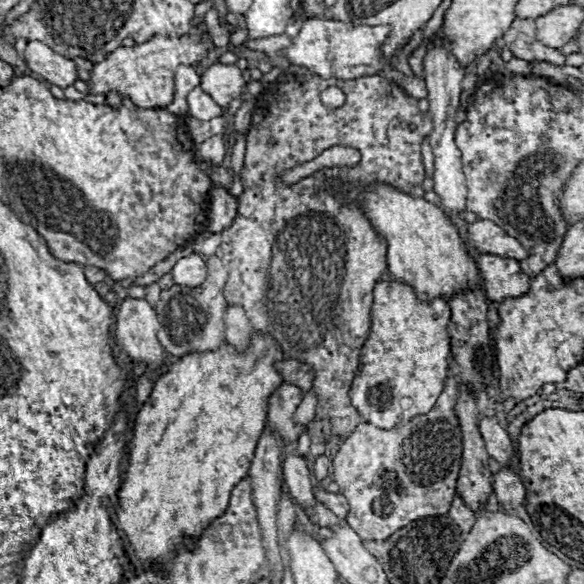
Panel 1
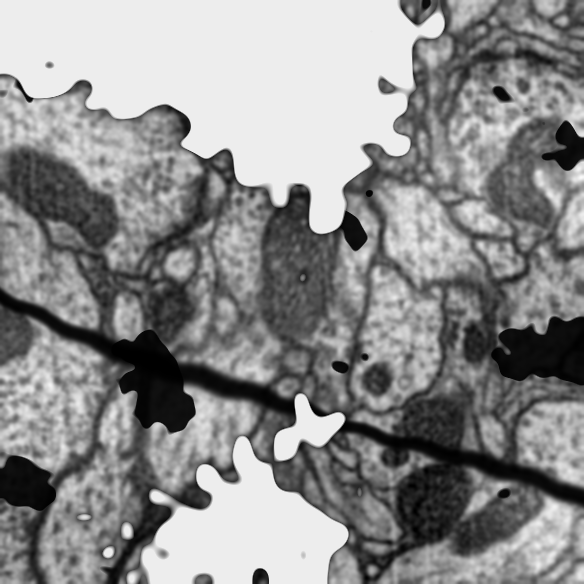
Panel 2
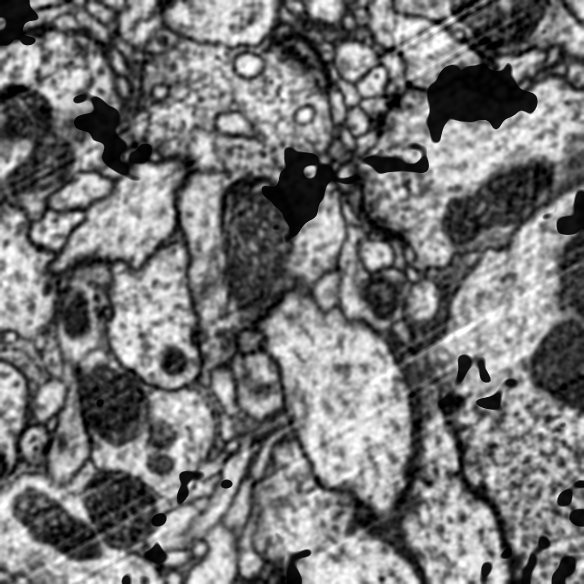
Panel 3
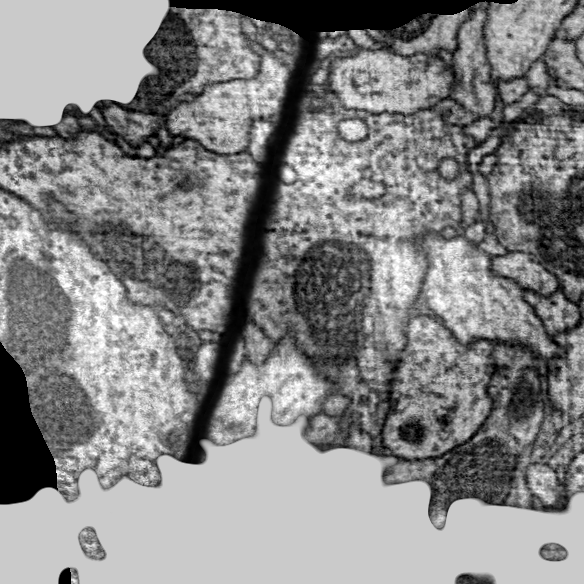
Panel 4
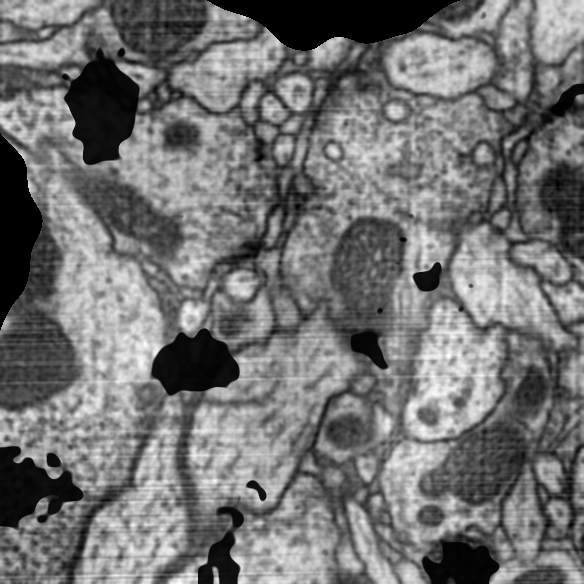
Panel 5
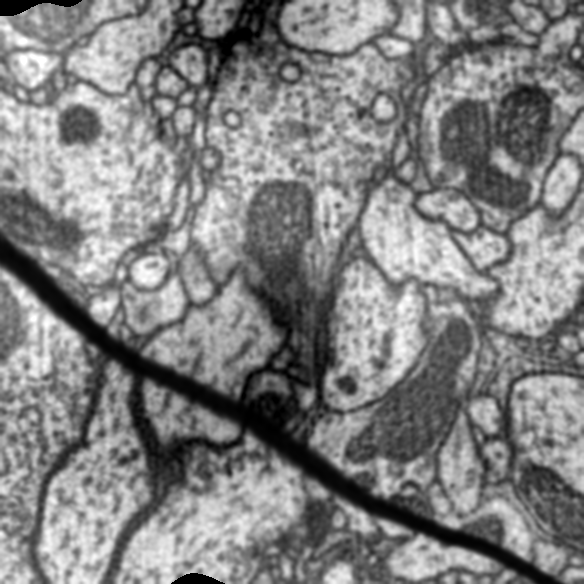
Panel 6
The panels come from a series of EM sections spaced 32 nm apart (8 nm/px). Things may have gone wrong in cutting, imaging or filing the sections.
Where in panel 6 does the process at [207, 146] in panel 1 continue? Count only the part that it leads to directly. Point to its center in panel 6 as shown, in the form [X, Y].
[184, 117]

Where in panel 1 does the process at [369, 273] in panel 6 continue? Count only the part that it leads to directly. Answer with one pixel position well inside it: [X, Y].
[404, 364]

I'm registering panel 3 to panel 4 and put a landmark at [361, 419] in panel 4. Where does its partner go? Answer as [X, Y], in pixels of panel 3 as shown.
[222, 354]

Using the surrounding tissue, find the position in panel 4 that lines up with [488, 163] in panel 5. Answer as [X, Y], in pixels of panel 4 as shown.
[456, 179]

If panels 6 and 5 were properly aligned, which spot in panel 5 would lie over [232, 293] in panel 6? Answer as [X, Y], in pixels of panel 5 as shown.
[317, 319]

